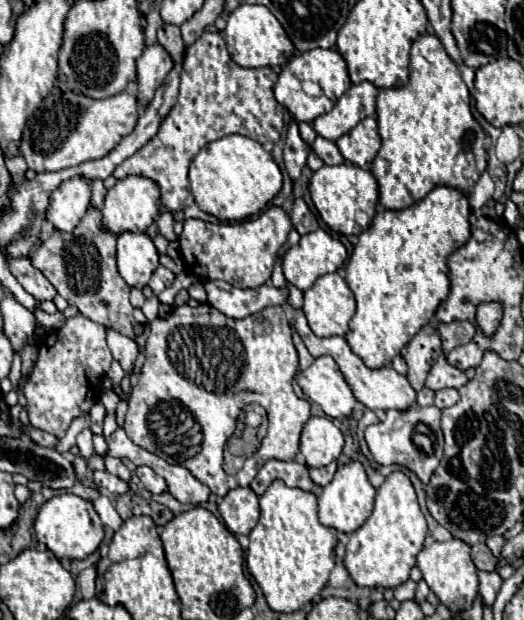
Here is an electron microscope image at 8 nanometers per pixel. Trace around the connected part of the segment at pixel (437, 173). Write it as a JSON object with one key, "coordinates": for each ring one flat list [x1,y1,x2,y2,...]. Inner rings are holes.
{"coordinates":[[420,35,412,43,408,85,400,89,382,89,376,99,376,115,382,147,374,157,370,171,378,181,380,205,384,209,408,209,412,203,424,199,434,187,440,185,470,195,474,183,480,179,480,173,486,169,486,133,472,117,468,87,462,81,456,63,448,57,436,35]]}

